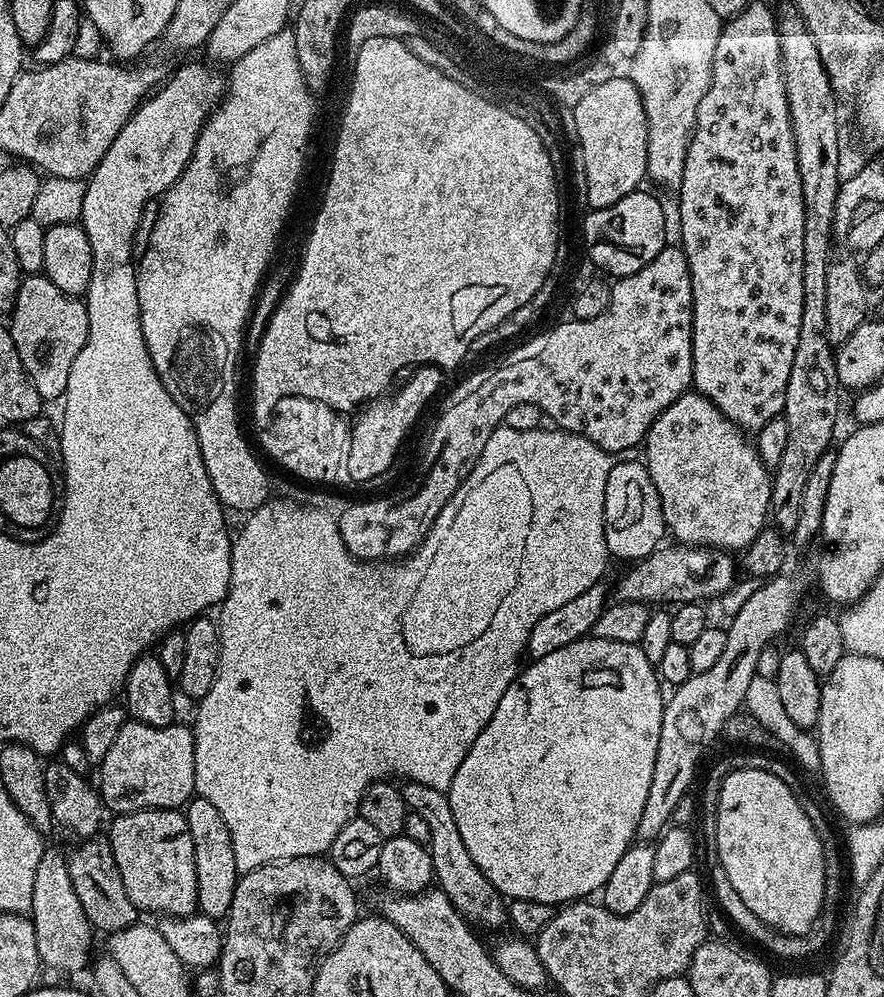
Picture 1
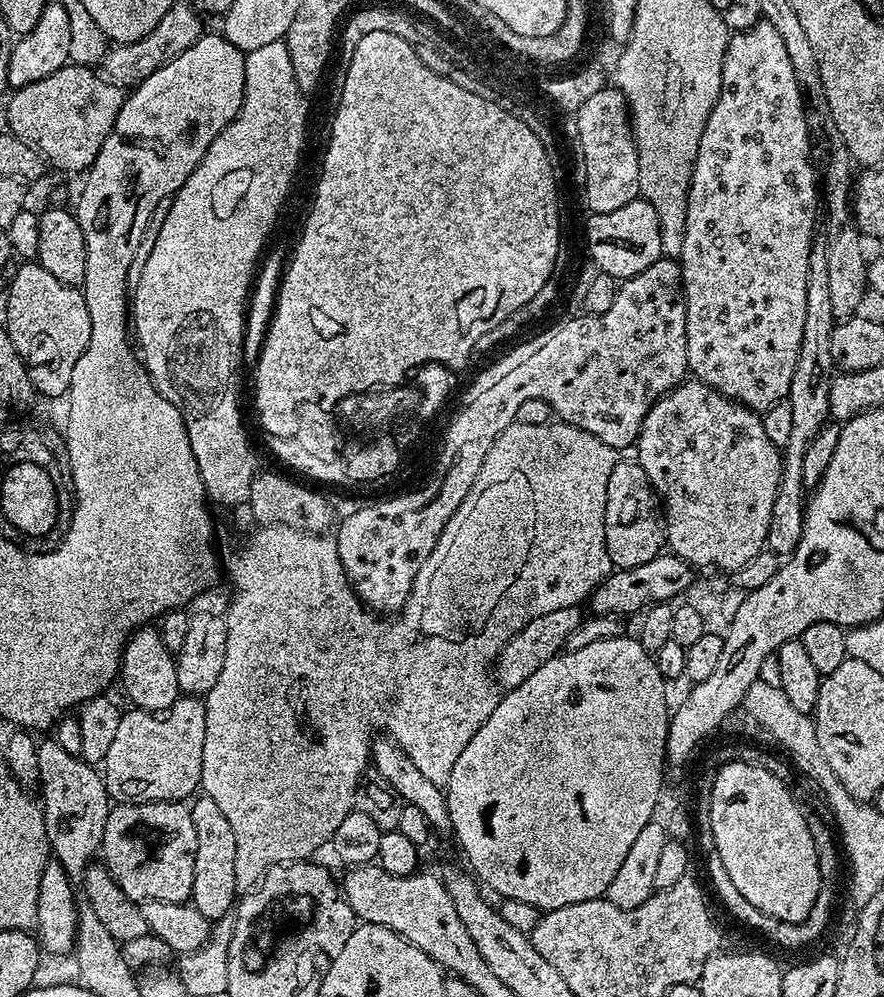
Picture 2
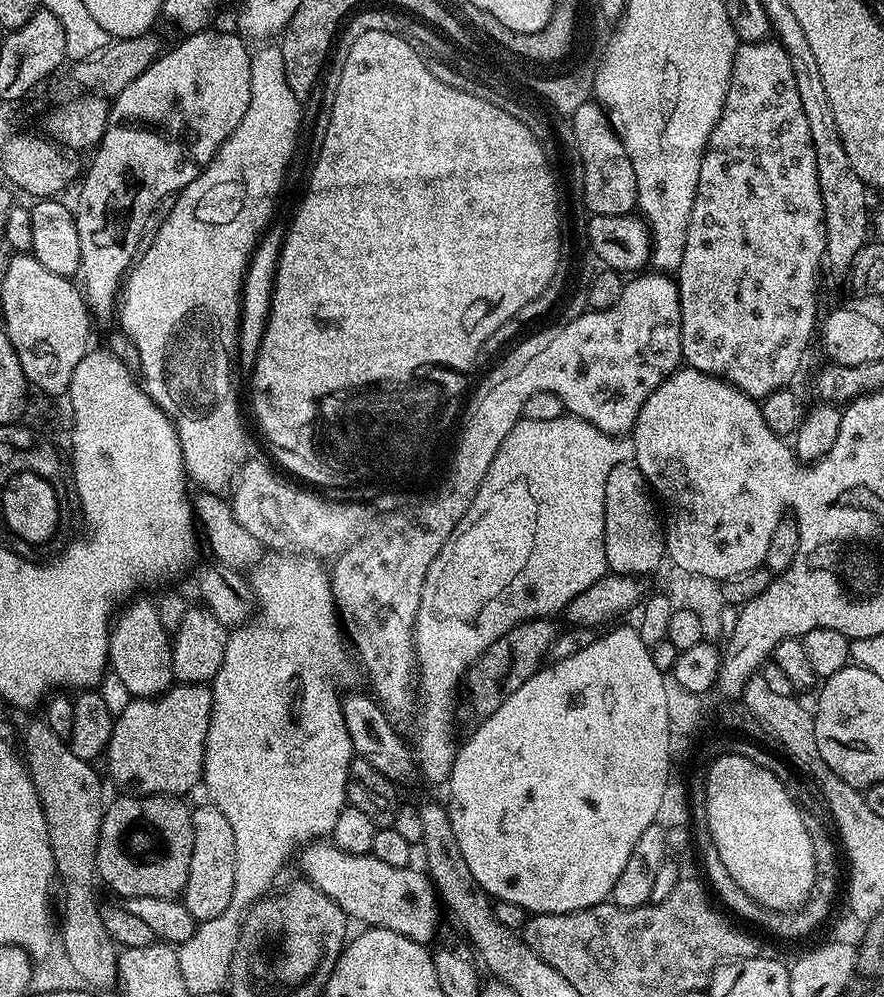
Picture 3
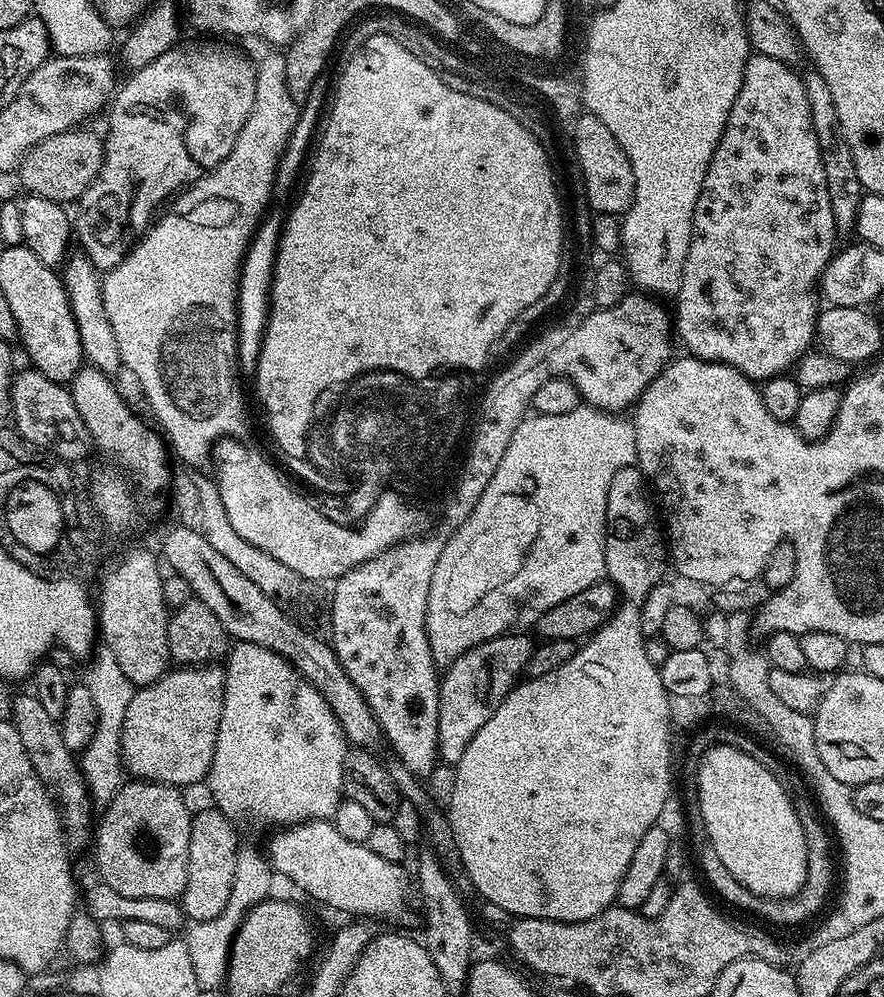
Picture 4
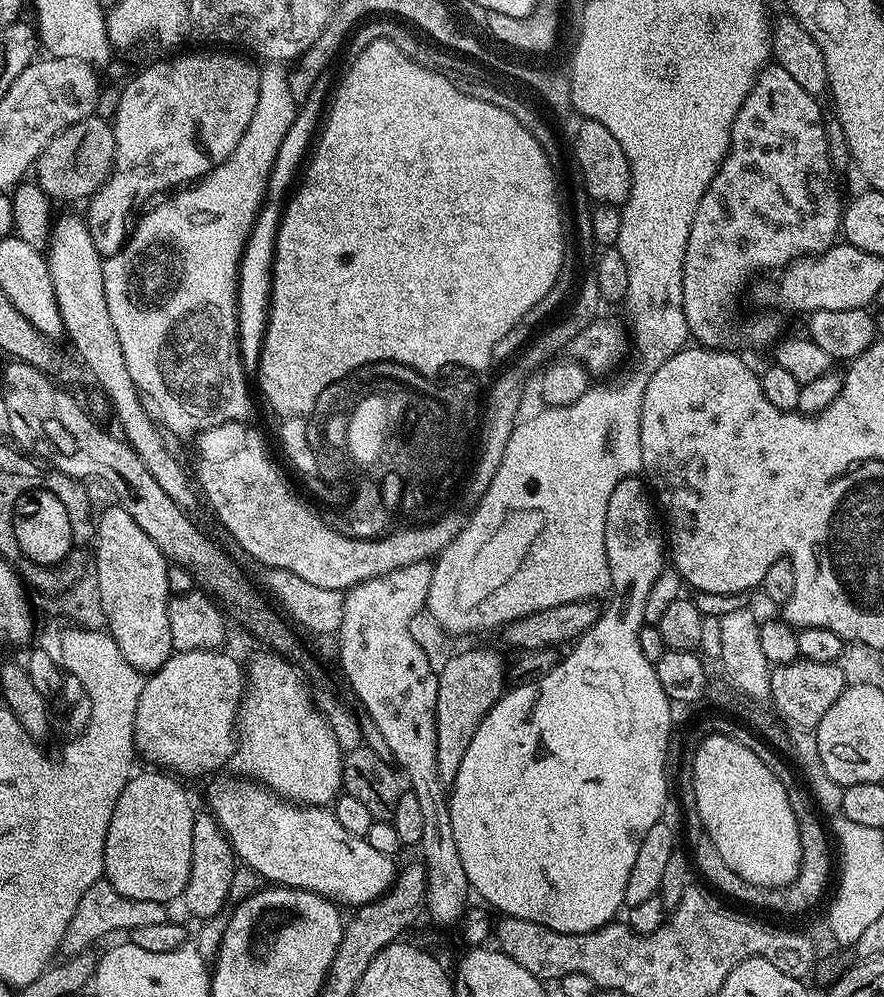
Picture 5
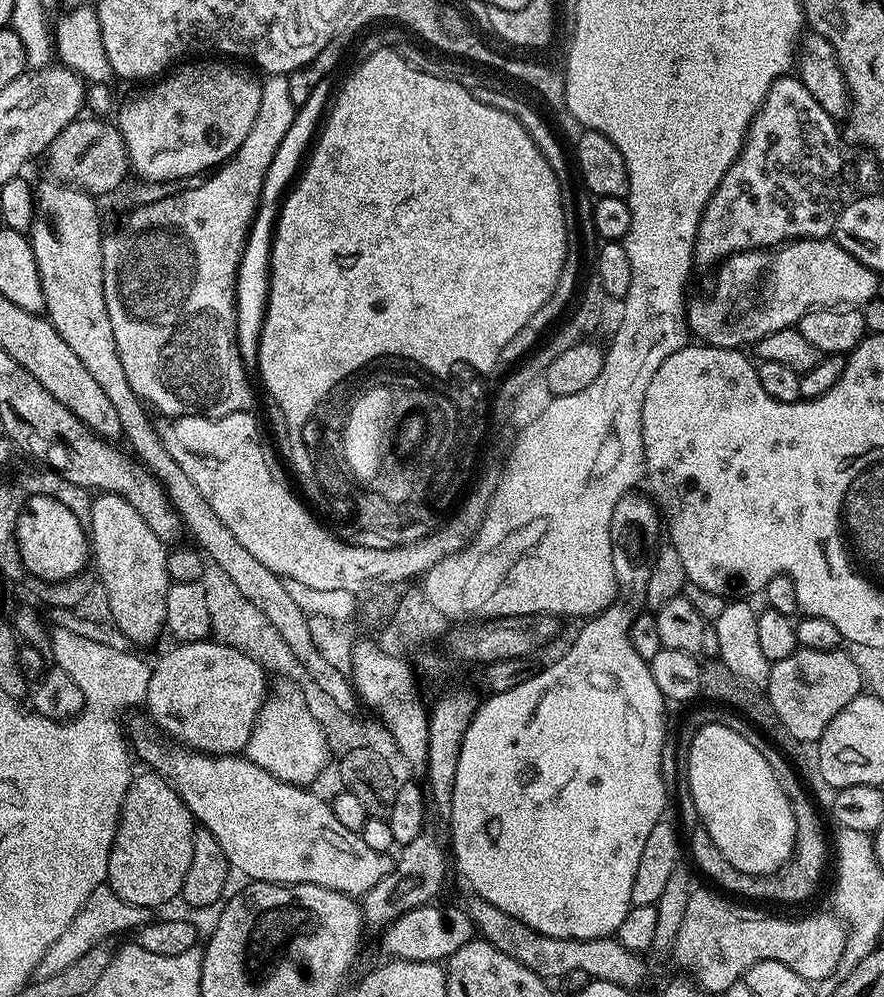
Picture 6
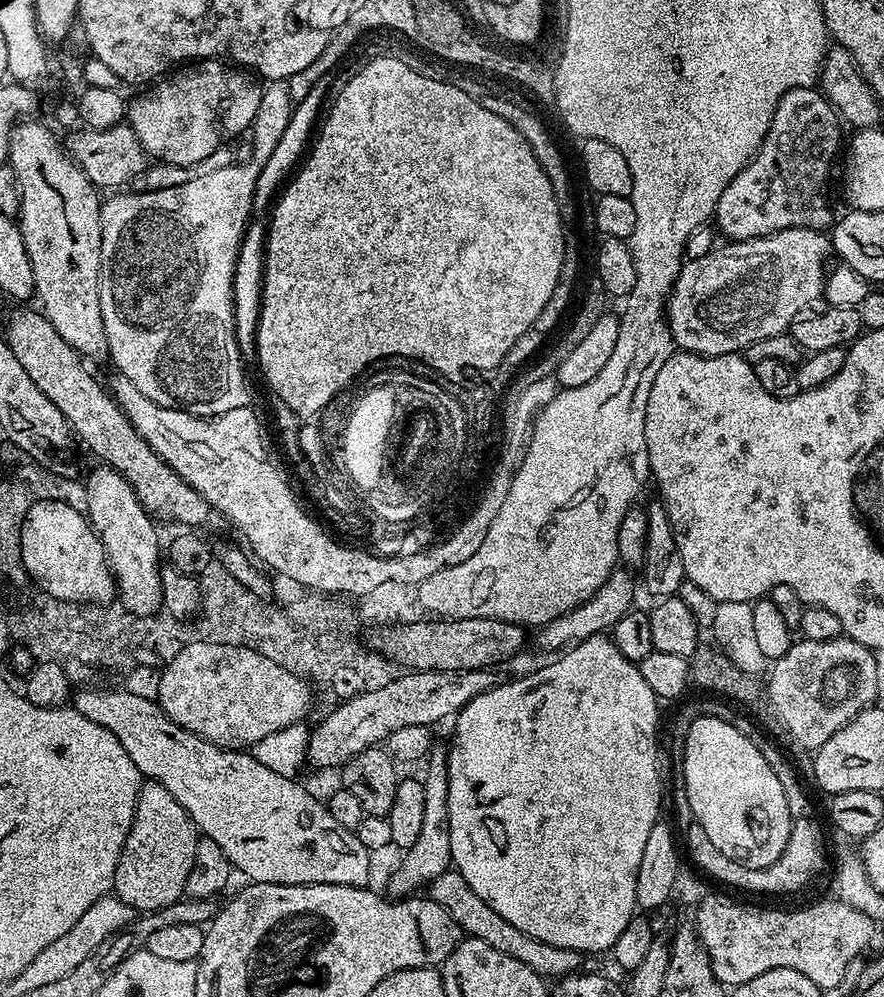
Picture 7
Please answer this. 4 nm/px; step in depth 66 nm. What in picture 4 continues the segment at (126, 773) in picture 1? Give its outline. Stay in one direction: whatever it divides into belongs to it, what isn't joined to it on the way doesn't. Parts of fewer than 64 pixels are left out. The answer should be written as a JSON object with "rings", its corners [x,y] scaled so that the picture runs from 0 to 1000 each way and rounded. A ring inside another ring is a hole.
{"rings":[[[233,666],[230,668],[199,668],[193,672],[186,675],[183,680],[179,680],[174,683],[173,686],[164,686],[162,688],[154,690],[154,695],[152,700],[147,700],[147,708],[143,712],[143,721],[138,724],[138,760],[140,761],[140,768],[146,779],[156,781],[156,782],[171,782],[173,786],[192,786],[197,790],[205,792],[212,791],[212,786],[222,786],[234,779],[238,768],[242,764],[242,748],[244,747],[244,741],[247,740],[247,726],[251,724],[251,704],[253,703],[253,672],[252,669],[245,668],[244,666]]]}

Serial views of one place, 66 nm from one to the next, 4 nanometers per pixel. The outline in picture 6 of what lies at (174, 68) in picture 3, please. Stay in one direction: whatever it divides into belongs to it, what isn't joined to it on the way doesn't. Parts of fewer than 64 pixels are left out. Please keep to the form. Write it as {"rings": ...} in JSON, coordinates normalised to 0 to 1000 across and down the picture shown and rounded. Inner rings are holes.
{"rings":[[[240,58],[230,62],[208,62],[193,74],[164,87],[167,89],[160,96],[143,101],[136,108],[133,127],[145,147],[148,172],[153,176],[155,173],[163,181],[186,185],[189,181],[208,181],[212,177],[225,178],[252,165],[255,160],[261,160],[283,134],[283,126],[287,126],[287,118],[292,118],[292,102],[296,98],[295,81],[271,68],[275,67]]]}

